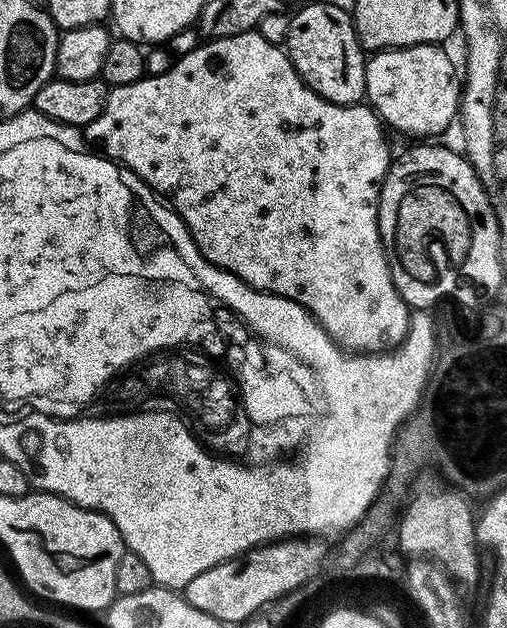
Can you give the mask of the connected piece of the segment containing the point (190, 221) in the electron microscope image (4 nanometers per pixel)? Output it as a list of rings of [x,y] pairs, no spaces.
[[[254,30],[235,34],[231,38],[198,43],[195,50],[185,56],[176,57],[167,74],[146,76],[139,82],[131,82],[131,86],[110,88],[103,114],[99,114],[99,118],[84,129],[83,135],[89,142],[98,140],[101,143],[100,151],[108,159],[120,164],[122,168],[129,168],[148,188],[164,198],[188,226],[193,241],[197,243],[197,249],[212,264],[235,274],[255,290],[279,294],[283,298],[299,302],[299,306],[306,308],[321,323],[321,329],[338,348],[353,354],[372,354],[387,352],[400,346],[409,333],[411,315],[409,305],[405,303],[393,281],[389,259],[385,257],[385,247],[381,244],[381,231],[377,225],[377,203],[391,163],[384,131],[386,129],[381,117],[368,103],[332,104],[315,94],[295,70],[284,47],[267,42],[267,38]]]

